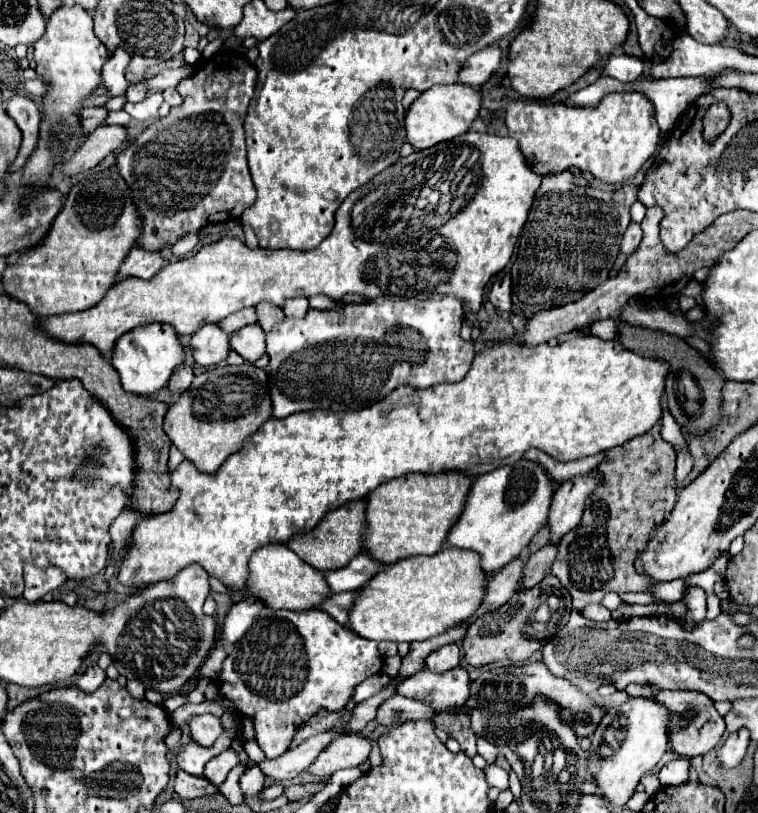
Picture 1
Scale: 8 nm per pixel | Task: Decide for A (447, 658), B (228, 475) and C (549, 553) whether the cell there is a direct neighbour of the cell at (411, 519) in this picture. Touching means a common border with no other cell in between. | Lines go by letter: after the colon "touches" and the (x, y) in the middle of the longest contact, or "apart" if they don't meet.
A: apart
B: touches (422, 473)
C: apart

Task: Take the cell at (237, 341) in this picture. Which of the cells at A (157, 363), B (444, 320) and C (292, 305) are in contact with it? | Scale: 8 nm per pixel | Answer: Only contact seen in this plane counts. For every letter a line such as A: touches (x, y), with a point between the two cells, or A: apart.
A: apart
B: touches (266, 343)
C: apart

